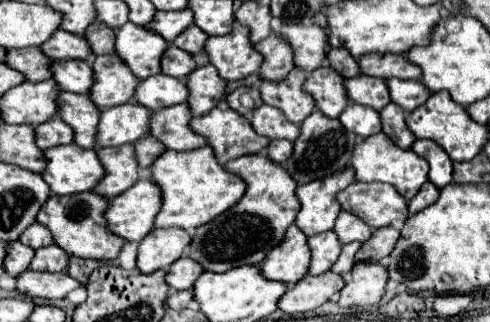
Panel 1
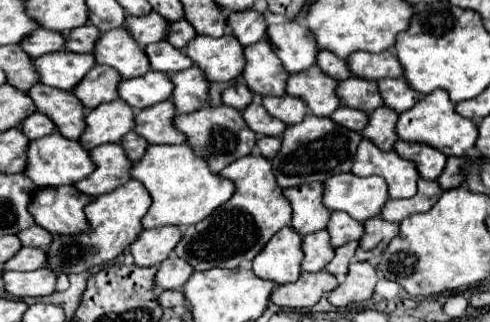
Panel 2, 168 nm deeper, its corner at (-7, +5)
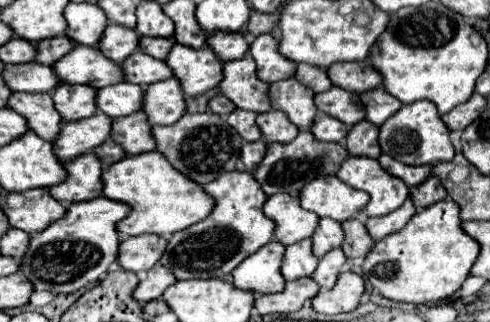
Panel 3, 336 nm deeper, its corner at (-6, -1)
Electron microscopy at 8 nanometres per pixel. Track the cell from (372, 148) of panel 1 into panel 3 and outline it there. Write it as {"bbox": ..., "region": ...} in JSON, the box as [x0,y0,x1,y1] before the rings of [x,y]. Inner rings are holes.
{"bbox":[337,156,409,218],"region":[[[351,156],[343,160],[337,172],[337,178],[349,184],[351,188],[357,188],[369,194],[369,202],[359,210],[359,218],[385,216],[395,208],[399,208],[409,198],[407,184],[383,172],[379,162],[373,158]]]}

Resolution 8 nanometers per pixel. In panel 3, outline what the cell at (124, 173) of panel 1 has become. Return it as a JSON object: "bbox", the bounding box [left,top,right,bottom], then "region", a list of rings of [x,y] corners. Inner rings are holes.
{"bbox":[51,152,101,204],"region":[[[93,152],[77,156],[65,164],[67,178],[55,186],[51,186],[51,196],[63,204],[83,202],[101,196],[101,164]]]}

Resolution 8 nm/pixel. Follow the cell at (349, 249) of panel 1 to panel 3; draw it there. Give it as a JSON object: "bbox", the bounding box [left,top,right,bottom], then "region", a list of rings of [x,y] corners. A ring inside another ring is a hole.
{"bbox":[311,248,345,290],"region":[[[333,248],[331,252],[327,252],[321,260],[317,270],[311,274],[311,278],[319,284],[321,290],[329,290],[335,286],[335,280],[341,272],[341,266],[345,264],[345,254],[341,248]]]}

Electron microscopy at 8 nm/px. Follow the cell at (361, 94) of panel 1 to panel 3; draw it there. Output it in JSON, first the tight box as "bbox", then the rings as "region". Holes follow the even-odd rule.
{"bbox":[315,86,363,126],"region":[[[333,86],[327,92],[315,94],[315,106],[317,110],[341,120],[347,126],[353,126],[363,120],[363,104],[359,104],[359,96],[343,88]]]}

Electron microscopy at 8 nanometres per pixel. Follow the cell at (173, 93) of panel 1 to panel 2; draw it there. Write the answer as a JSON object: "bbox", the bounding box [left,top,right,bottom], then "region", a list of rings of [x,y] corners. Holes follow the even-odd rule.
{"bbox":[120,70,174,110],"region":[[[150,70],[140,78],[130,78],[120,82],[120,98],[136,110],[144,110],[158,102],[170,100],[174,92],[174,82],[168,74]]]}

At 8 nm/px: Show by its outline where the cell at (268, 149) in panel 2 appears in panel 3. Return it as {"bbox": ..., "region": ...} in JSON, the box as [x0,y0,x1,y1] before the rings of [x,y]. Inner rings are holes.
{"bbox":[241,140,267,172],"region":[[[261,140],[243,144],[243,148],[241,148],[241,160],[243,160],[247,172],[253,172],[257,168],[257,164],[265,156],[265,152],[267,152],[267,146]]]}

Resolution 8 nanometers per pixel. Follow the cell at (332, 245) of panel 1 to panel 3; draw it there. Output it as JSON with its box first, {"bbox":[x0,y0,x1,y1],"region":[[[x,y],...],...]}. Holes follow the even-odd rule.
{"bbox":[281,238,317,280],"region":[[[311,238],[299,240],[291,246],[285,246],[283,262],[281,262],[281,274],[285,280],[297,280],[303,276],[311,276],[317,268],[317,258],[311,256]]]}

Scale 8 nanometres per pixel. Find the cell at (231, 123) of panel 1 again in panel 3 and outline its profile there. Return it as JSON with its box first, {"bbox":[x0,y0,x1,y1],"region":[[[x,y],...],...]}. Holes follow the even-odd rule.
{"bbox":[151,112,243,184],"region":[[[213,112],[183,114],[181,120],[171,126],[153,126],[151,136],[157,142],[157,152],[161,152],[175,170],[197,184],[207,184],[225,172],[233,172],[239,160],[239,148],[243,146],[241,136],[227,124],[225,116]]]}

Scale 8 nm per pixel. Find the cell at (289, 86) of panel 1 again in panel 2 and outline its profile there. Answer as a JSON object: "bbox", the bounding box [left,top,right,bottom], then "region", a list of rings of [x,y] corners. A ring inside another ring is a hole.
{"bbox":[262,94,308,126],"region":[[[284,94],[284,96],[264,96],[262,104],[264,104],[264,108],[272,116],[280,118],[282,122],[286,122],[290,126],[302,122],[304,116],[308,114],[308,106],[304,104],[304,100],[292,98],[290,94]]]}

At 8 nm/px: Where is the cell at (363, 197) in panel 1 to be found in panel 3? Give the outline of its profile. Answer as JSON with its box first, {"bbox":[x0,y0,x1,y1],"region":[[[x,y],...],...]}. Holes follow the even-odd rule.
{"bbox":[299,176,367,222],"region":[[[323,176],[309,180],[299,190],[299,202],[301,208],[321,218],[329,216],[337,222],[345,222],[367,204],[367,194],[343,184],[337,176]]]}

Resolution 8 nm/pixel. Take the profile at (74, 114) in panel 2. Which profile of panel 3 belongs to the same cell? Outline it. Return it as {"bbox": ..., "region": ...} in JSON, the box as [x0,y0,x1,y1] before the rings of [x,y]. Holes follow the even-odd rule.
{"bbox":[7,92,61,142],"region":[[[13,92],[7,100],[7,108],[15,110],[27,120],[27,128],[35,132],[39,138],[51,142],[61,128],[59,114],[55,112],[51,94],[27,94],[27,92]]]}

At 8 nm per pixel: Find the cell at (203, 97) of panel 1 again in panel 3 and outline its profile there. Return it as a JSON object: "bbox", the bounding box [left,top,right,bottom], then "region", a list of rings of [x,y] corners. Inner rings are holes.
{"bbox":[143,78,185,126],"region":[[[169,78],[169,80],[155,82],[155,84],[147,86],[145,96],[143,96],[143,112],[147,114],[147,122],[151,126],[155,126],[155,124],[167,124],[167,126],[175,124],[185,114],[185,100],[179,92],[179,82]]]}

